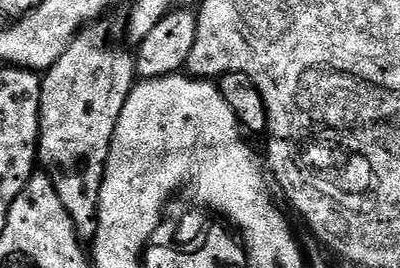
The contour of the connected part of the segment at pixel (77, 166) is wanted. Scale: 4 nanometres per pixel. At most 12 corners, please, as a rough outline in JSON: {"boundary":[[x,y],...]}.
{"boundary":[[109,18],[41,76],[39,164],[97,237],[119,114],[139,80]]}

